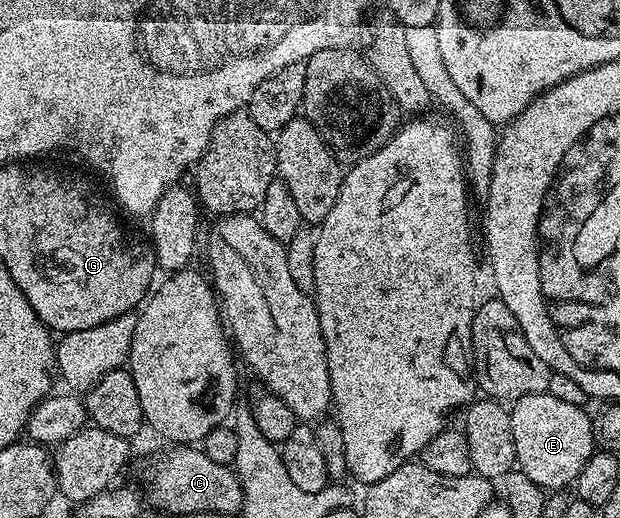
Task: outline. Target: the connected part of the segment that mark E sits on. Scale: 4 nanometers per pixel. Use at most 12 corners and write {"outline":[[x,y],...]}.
{"outline":[[550,394],[509,419],[517,466],[546,492],[595,452],[592,417]]}

